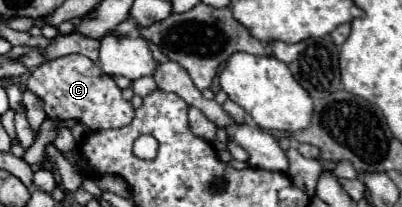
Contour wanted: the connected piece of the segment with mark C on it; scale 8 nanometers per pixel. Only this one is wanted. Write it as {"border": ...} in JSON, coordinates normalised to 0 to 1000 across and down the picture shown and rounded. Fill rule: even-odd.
{"border":[[[199,256],[144,275],[104,304],[70,382],[65,420],[109,488],[109,536],[119,565],[149,575],[199,575],[214,614],[279,623],[308,614],[333,575],[333,517],[303,469],[303,440],[274,362],[264,362],[244,304],[224,295]]]}

